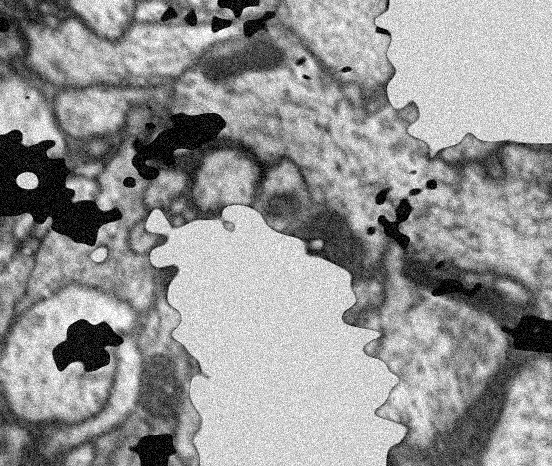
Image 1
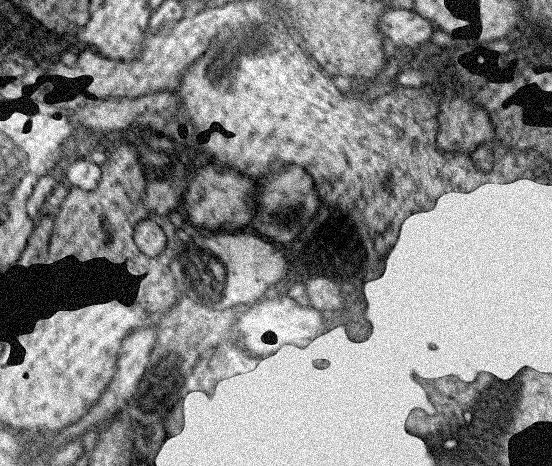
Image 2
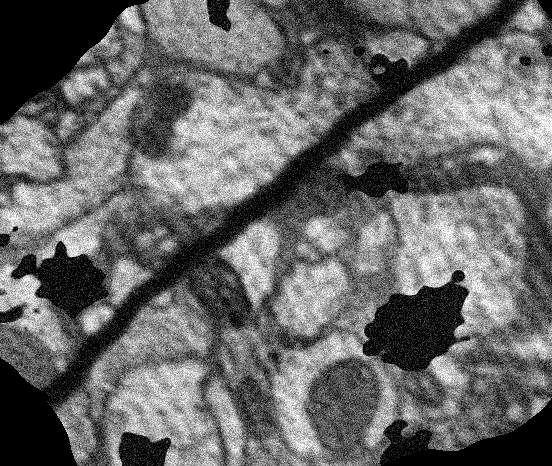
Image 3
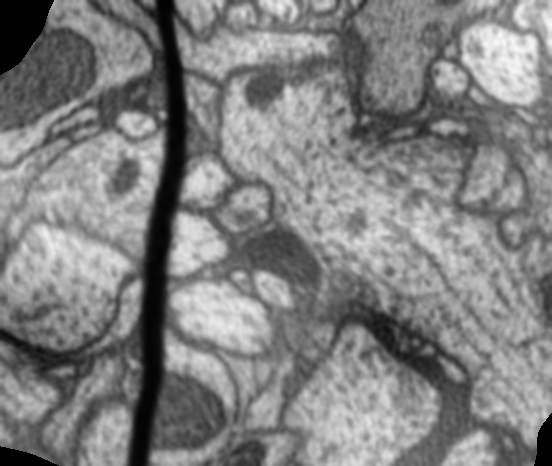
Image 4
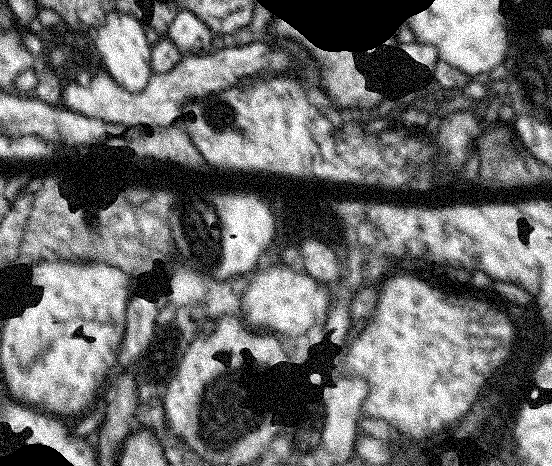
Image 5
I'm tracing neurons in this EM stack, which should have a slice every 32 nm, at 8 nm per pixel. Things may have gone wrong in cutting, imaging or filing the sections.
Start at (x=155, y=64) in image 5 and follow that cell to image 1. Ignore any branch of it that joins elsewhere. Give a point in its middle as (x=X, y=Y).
(x=150, y=10)

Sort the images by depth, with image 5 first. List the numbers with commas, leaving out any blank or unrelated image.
5, 4, 2, 3, 1

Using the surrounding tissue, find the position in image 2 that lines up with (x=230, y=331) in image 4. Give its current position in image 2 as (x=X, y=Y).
(x=290, y=338)

